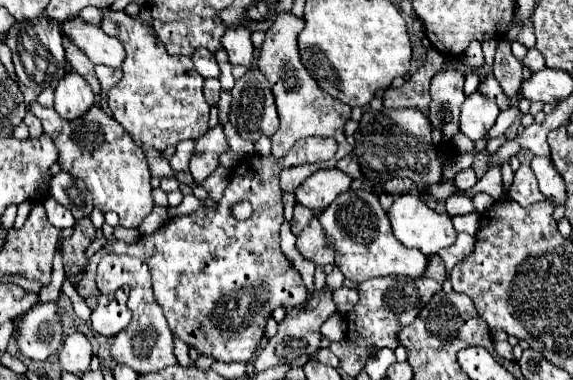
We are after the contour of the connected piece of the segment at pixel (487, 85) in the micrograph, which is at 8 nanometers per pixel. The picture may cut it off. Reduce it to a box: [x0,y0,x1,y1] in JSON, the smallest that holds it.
[478,74,506,110]

